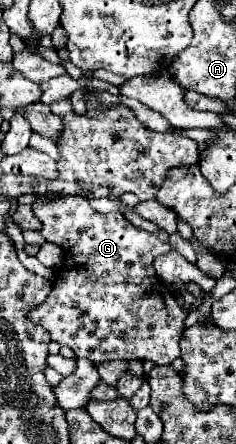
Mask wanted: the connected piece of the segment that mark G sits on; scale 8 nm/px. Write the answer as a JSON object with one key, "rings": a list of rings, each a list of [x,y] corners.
{"rings":[[[37,195],[31,207],[35,217],[43,223],[41,235],[51,243],[61,245],[63,265],[55,269],[57,277],[53,281],[51,295],[29,311],[29,319],[35,325],[45,327],[51,339],[55,339],[59,345],[71,347],[77,357],[93,361],[139,359],[153,361],[155,365],[171,365],[175,359],[179,359],[179,341],[189,311],[177,303],[175,295],[163,283],[159,283],[153,269],[155,257],[165,255],[167,245],[161,243],[155,233],[133,227],[121,213],[97,213],[85,197],[73,195],[45,199]]]}

